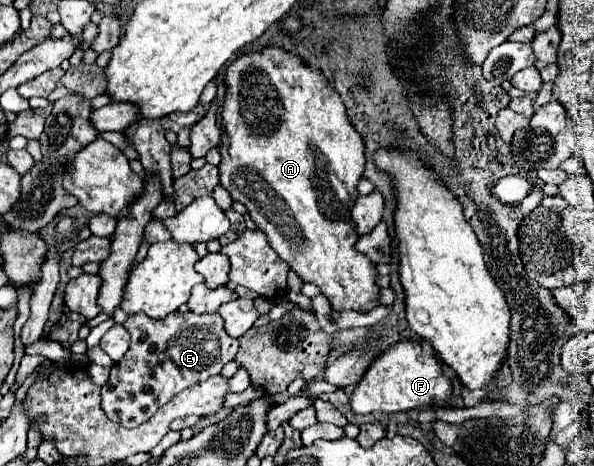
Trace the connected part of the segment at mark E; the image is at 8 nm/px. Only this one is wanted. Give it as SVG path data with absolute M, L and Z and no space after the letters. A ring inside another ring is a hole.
M173 312L163 320L153 320L147 314L131 314L123 326L131 334L131 346L121 362L113 364L107 384L101 388L101 406L109 420L125 428L147 422L177 392L219 374L239 350L239 342L225 332L223 318L217 312Z

